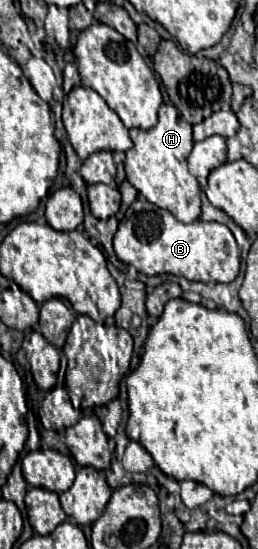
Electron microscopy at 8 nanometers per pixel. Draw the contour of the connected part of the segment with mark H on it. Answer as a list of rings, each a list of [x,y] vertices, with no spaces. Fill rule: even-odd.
[[[162,105],[158,111],[158,123],[148,131],[130,129],[130,139],[134,147],[126,151],[124,167],[126,179],[138,189],[138,193],[142,193],[156,207],[170,211],[182,223],[192,223],[200,219],[200,185],[186,165],[194,143],[192,125],[184,121],[180,111],[174,105]]]

